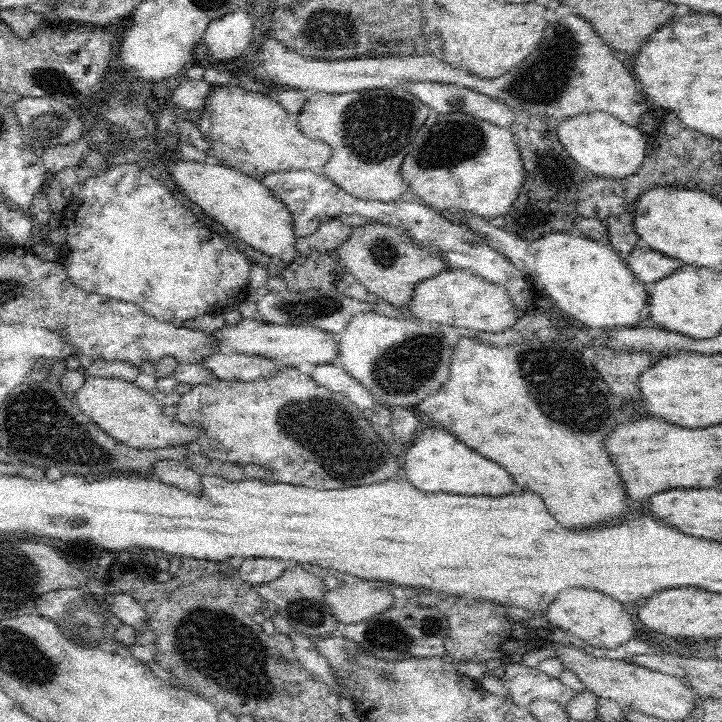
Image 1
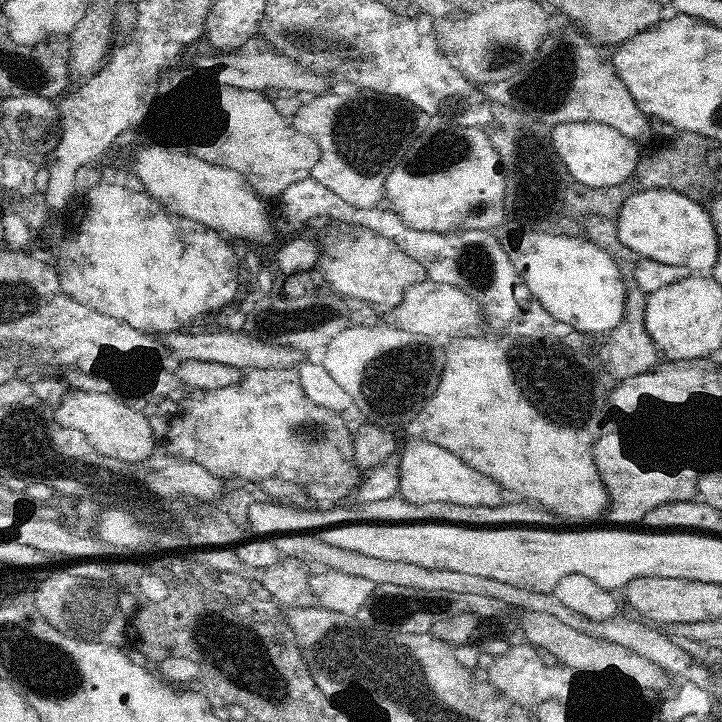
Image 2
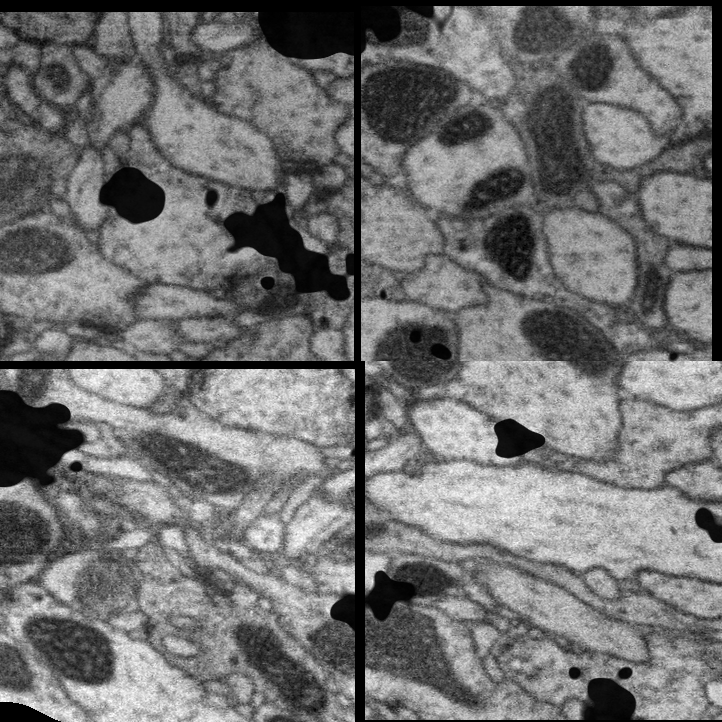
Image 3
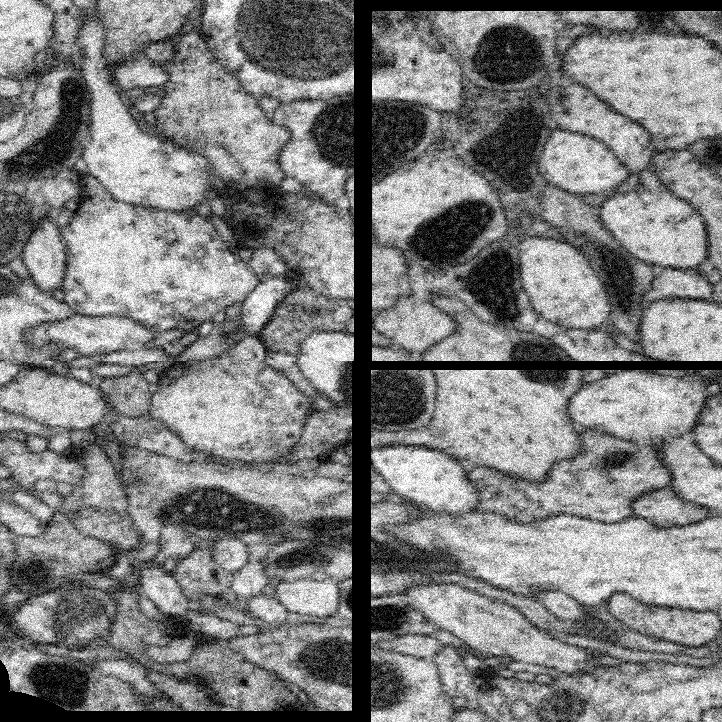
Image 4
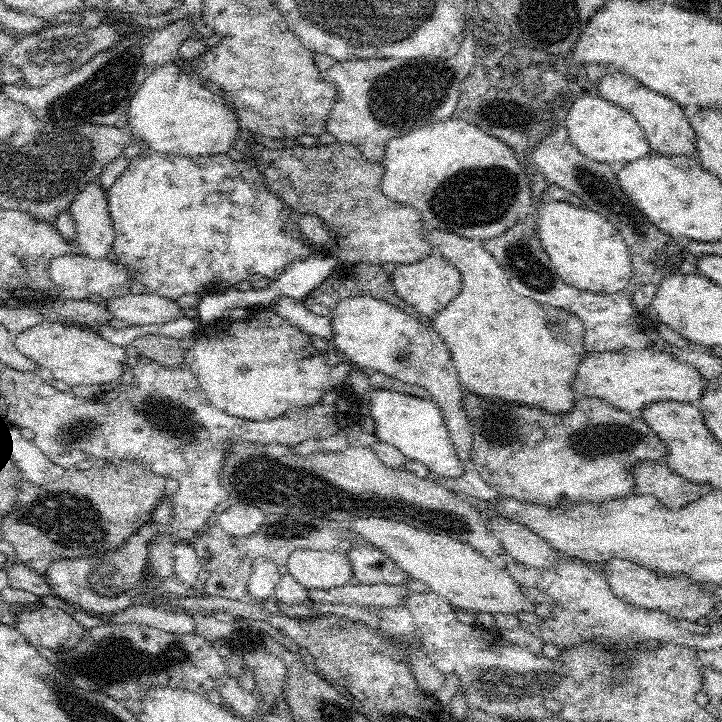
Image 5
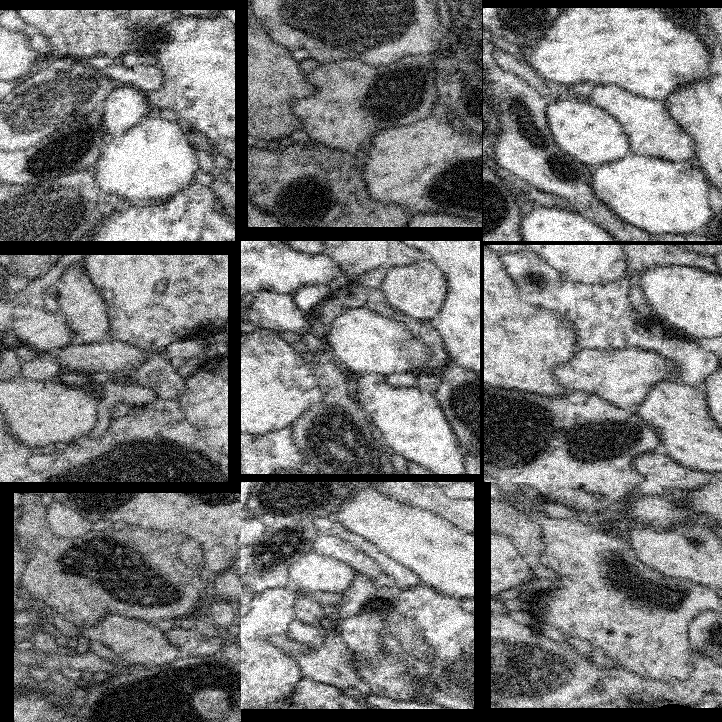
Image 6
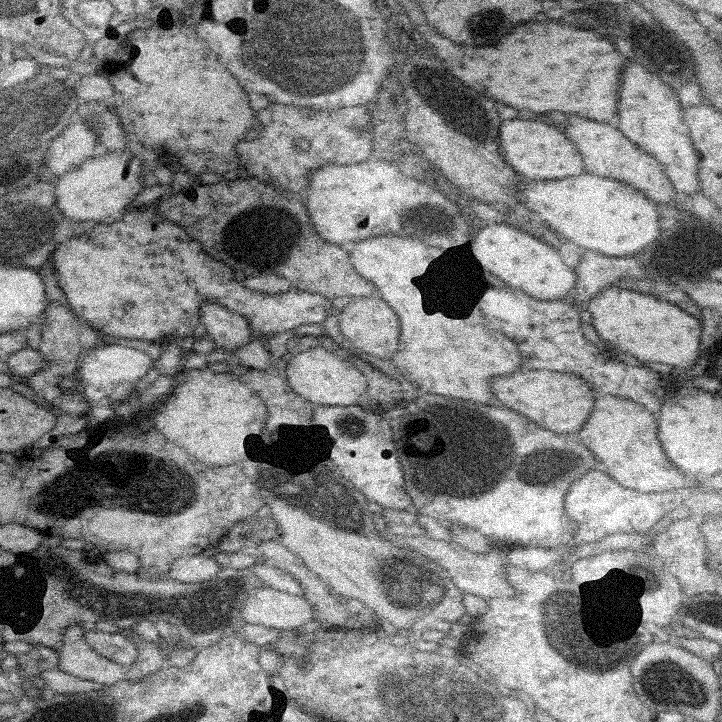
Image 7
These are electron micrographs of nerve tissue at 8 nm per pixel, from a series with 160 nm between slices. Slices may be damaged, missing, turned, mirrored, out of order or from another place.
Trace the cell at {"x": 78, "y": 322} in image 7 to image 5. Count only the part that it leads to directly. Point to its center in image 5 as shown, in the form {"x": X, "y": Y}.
{"x": 91, "y": 210}

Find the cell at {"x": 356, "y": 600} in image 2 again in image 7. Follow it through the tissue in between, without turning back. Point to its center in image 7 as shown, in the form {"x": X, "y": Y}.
{"x": 267, "y": 606}

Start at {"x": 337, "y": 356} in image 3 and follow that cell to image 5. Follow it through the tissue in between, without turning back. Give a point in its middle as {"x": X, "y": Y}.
{"x": 294, "y": 310}

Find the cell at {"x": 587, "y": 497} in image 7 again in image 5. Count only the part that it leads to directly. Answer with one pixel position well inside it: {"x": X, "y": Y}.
{"x": 652, "y": 479}

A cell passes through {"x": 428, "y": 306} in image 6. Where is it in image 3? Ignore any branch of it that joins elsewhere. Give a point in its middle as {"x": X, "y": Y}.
{"x": 443, "y": 284}

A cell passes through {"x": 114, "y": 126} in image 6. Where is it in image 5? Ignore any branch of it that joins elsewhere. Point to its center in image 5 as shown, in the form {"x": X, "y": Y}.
{"x": 161, "y": 46}

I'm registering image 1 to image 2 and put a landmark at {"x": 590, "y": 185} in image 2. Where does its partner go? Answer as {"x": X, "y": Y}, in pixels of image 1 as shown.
{"x": 590, "y": 181}

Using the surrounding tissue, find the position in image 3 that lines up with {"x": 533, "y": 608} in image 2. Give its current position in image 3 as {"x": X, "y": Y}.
{"x": 559, "y": 596}

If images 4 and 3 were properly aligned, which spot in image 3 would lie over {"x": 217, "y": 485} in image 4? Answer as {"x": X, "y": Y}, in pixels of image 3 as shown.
{"x": 250, "y": 463}

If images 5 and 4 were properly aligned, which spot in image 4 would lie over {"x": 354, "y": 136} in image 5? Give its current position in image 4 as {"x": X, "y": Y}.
{"x": 300, "y": 176}

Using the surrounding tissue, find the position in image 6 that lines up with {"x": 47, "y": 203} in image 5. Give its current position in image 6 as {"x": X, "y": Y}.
{"x": 30, "y": 259}

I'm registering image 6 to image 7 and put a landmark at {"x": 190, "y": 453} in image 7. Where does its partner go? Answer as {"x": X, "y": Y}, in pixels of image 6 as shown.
{"x": 216, "y": 444}

